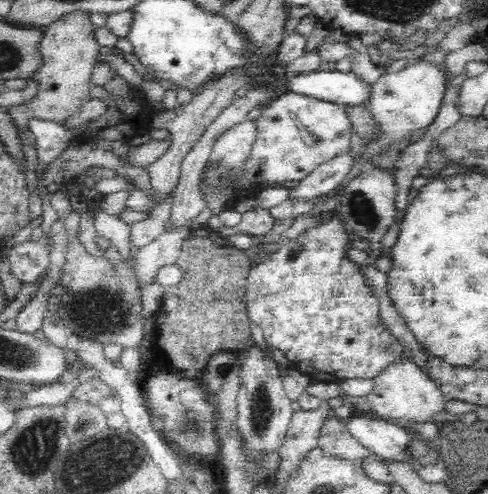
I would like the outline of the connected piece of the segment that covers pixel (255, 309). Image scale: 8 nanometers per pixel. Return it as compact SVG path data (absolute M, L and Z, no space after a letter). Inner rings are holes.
M340 220L320 221L317 228L300 232L298 238L282 240L276 253L258 255L245 278L246 314L262 328L265 342L281 350L292 367L310 380L339 383L352 378L372 379L384 366L392 364L403 348L380 322L377 298L367 286L360 265L348 257L352 233Z

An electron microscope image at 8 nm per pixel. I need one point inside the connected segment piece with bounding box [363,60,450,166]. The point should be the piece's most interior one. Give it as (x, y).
(400, 102)

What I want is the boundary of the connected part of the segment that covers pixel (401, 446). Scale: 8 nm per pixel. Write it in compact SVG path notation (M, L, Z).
M353 414L345 420L347 430L373 457L407 462L406 444L413 438L404 425L374 414Z

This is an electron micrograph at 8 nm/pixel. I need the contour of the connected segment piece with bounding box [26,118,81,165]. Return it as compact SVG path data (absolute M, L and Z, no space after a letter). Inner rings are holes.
M28 118L26 122L28 128L33 132L36 138L36 153L38 154L38 162L42 165L47 165L53 162L58 155L62 154L74 140L76 140L76 131L81 127L79 125L75 129L66 129L56 122L42 122L38 118Z

